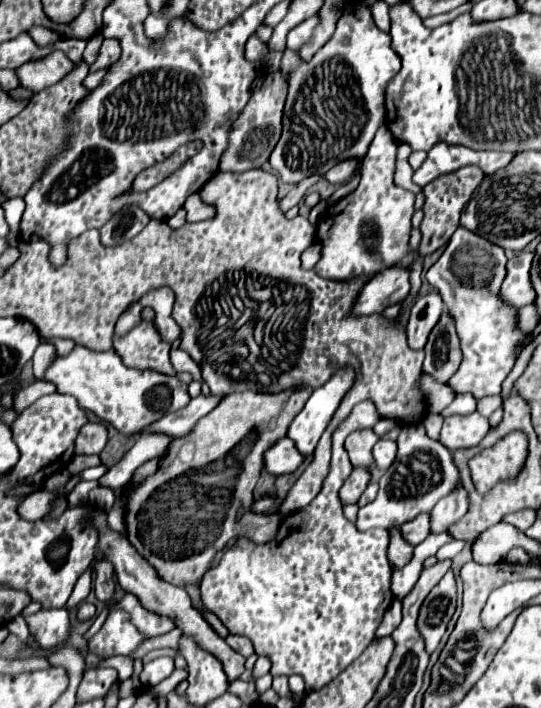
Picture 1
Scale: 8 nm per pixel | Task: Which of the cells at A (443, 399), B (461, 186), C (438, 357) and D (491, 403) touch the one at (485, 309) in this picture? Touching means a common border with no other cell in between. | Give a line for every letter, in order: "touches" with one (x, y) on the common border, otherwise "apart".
A: touches (451, 388)
B: touches (452, 235)
C: touches (459, 339)
D: touches (488, 395)

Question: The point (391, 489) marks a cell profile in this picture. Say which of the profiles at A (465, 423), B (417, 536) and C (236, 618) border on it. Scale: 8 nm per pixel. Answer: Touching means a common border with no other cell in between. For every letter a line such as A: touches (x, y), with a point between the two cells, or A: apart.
A: touches (445, 446)
B: touches (414, 518)
C: touches (370, 528)

